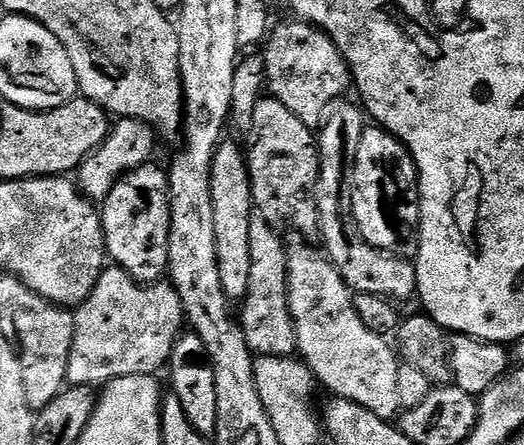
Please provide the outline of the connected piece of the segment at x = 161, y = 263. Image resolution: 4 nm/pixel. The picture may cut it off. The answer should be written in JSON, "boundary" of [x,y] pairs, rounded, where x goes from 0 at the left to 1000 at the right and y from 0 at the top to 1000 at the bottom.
{"boundary":[[[281,369],[235,391],[191,463],[191,494],[208,582],[240,609],[256,631],[273,638],[303,631],[323,604],[319,584],[319,548],[324,537],[323,398],[311,380],[307,384],[294,371]]]}

